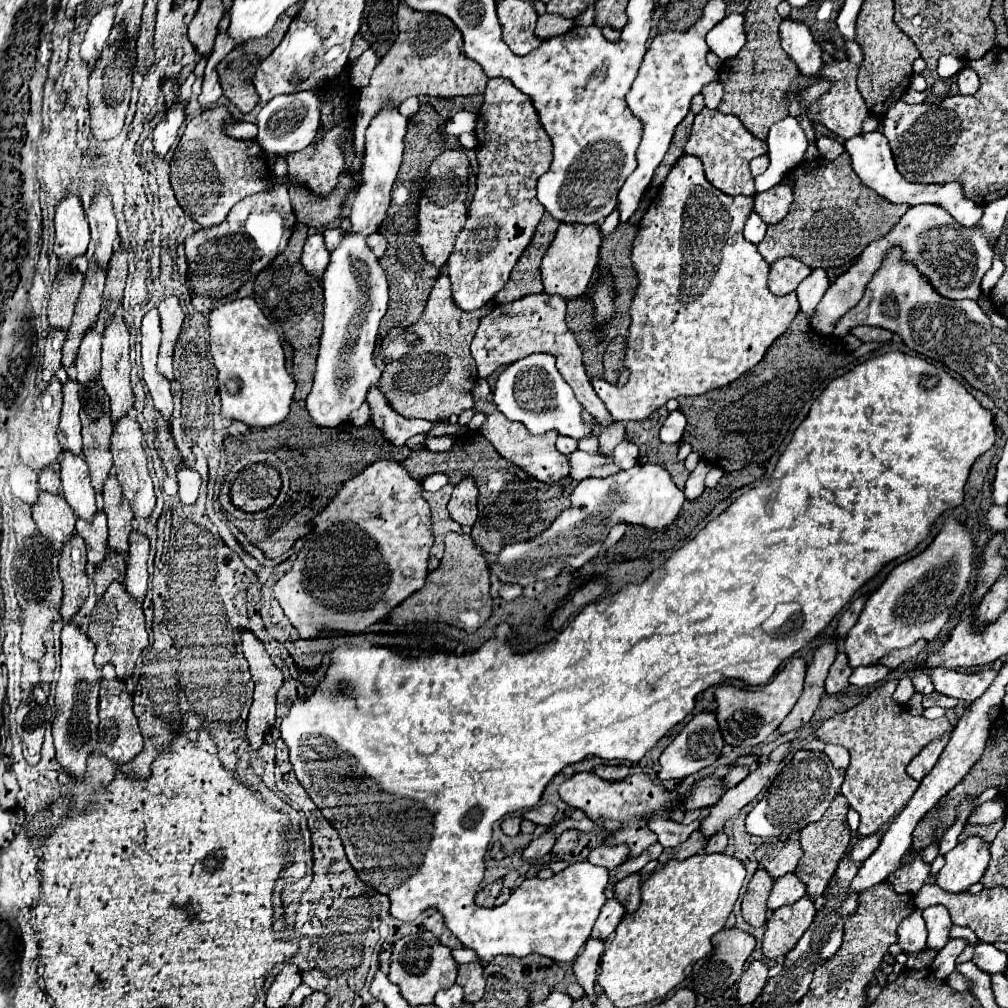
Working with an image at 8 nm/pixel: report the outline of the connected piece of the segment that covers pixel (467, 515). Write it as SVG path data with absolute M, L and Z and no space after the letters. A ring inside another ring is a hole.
M472 477L462 479L452 493L452 499L448 503L450 517L460 523L462 527L472 527L478 519L476 511L476 497L478 497L478 487Z

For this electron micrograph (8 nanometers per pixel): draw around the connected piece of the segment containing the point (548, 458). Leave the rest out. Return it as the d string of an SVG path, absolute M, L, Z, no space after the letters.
M498 411L490 413L486 423L480 427L482 435L486 435L486 439L490 443L494 443L494 449L508 461L512 461L514 465L518 465L522 471L526 471L530 477L542 481L542 483L556 483L564 477L570 475L570 465L568 465L568 457L558 453L556 449L556 431L548 431L544 435L532 435L530 431L526 431L524 425L520 423L512 423L506 421L504 415L500 415Z

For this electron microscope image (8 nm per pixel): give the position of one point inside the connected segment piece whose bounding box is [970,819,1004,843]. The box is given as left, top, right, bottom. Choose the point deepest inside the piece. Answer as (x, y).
(988, 832)

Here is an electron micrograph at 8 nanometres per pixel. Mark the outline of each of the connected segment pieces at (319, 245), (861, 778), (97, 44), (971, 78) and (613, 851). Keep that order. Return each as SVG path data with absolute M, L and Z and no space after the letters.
M320 233L316 235L310 235L306 239L306 245L304 245L304 253L302 253L302 259L304 263L304 269L306 273L310 273L314 279L322 281L322 275L328 267L328 261L330 261L330 253L326 251L324 247L324 239Z
M892 675L886 683L876 687L862 703L846 713L834 715L832 719L824 721L816 731L816 737L822 743L844 745L850 751L850 771L842 783L840 793L860 815L860 835L876 833L906 807L908 799L916 793L920 785L906 773L906 765L928 745L928 741L940 737L952 727L946 717L930 721L904 711L904 707L894 703L892 699L896 685L898 677Z
M118 1L114 5L106 5L104 9L100 9L92 21L90 21L90 27L84 35L84 41L82 41L82 49L80 49L80 55L84 59L84 63L92 69L96 59L100 57L100 51L104 47L104 43L108 41L108 35L110 35L110 29L114 25L114 15L116 15L116 7L118 7Z
M964 67L964 71L960 71L956 75L956 83L958 83L958 89L960 89L960 95L974 95L978 91L978 75L974 69L970 67Z
M600 843L598 847L594 847L588 855L588 861L592 865L604 867L604 869L614 869L620 863L624 863L630 855L630 849L626 843L618 843L618 845L608 845L608 843Z

